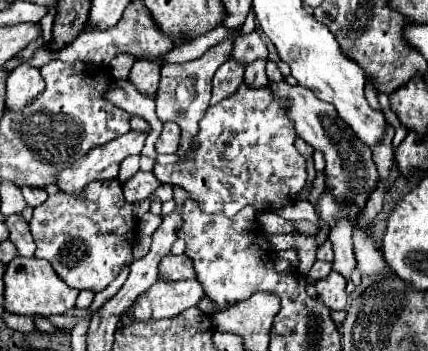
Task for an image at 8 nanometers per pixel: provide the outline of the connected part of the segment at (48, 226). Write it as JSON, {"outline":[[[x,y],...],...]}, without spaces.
{"outline":[[[119,179],[95,181],[83,191],[83,197],[51,195],[33,209],[31,235],[37,243],[35,257],[51,263],[55,273],[75,289],[103,291],[125,265],[133,263],[133,243],[137,239],[137,217],[133,203],[125,201]]]}

